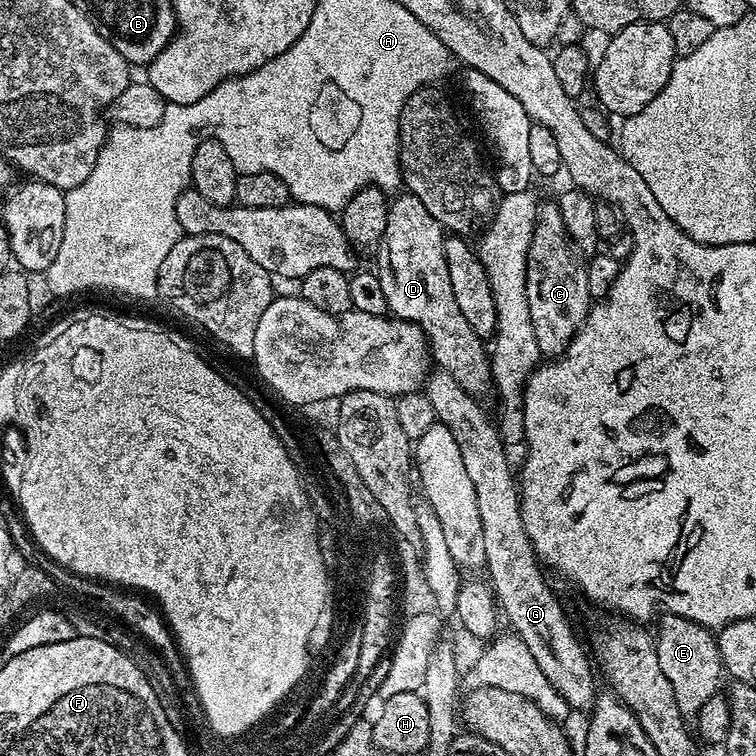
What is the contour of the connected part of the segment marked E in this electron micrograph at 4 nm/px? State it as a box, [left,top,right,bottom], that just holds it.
[654,615,726,718]

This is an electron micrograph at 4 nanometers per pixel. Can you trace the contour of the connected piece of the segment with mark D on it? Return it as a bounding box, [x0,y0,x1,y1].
[374,194,494,394]

